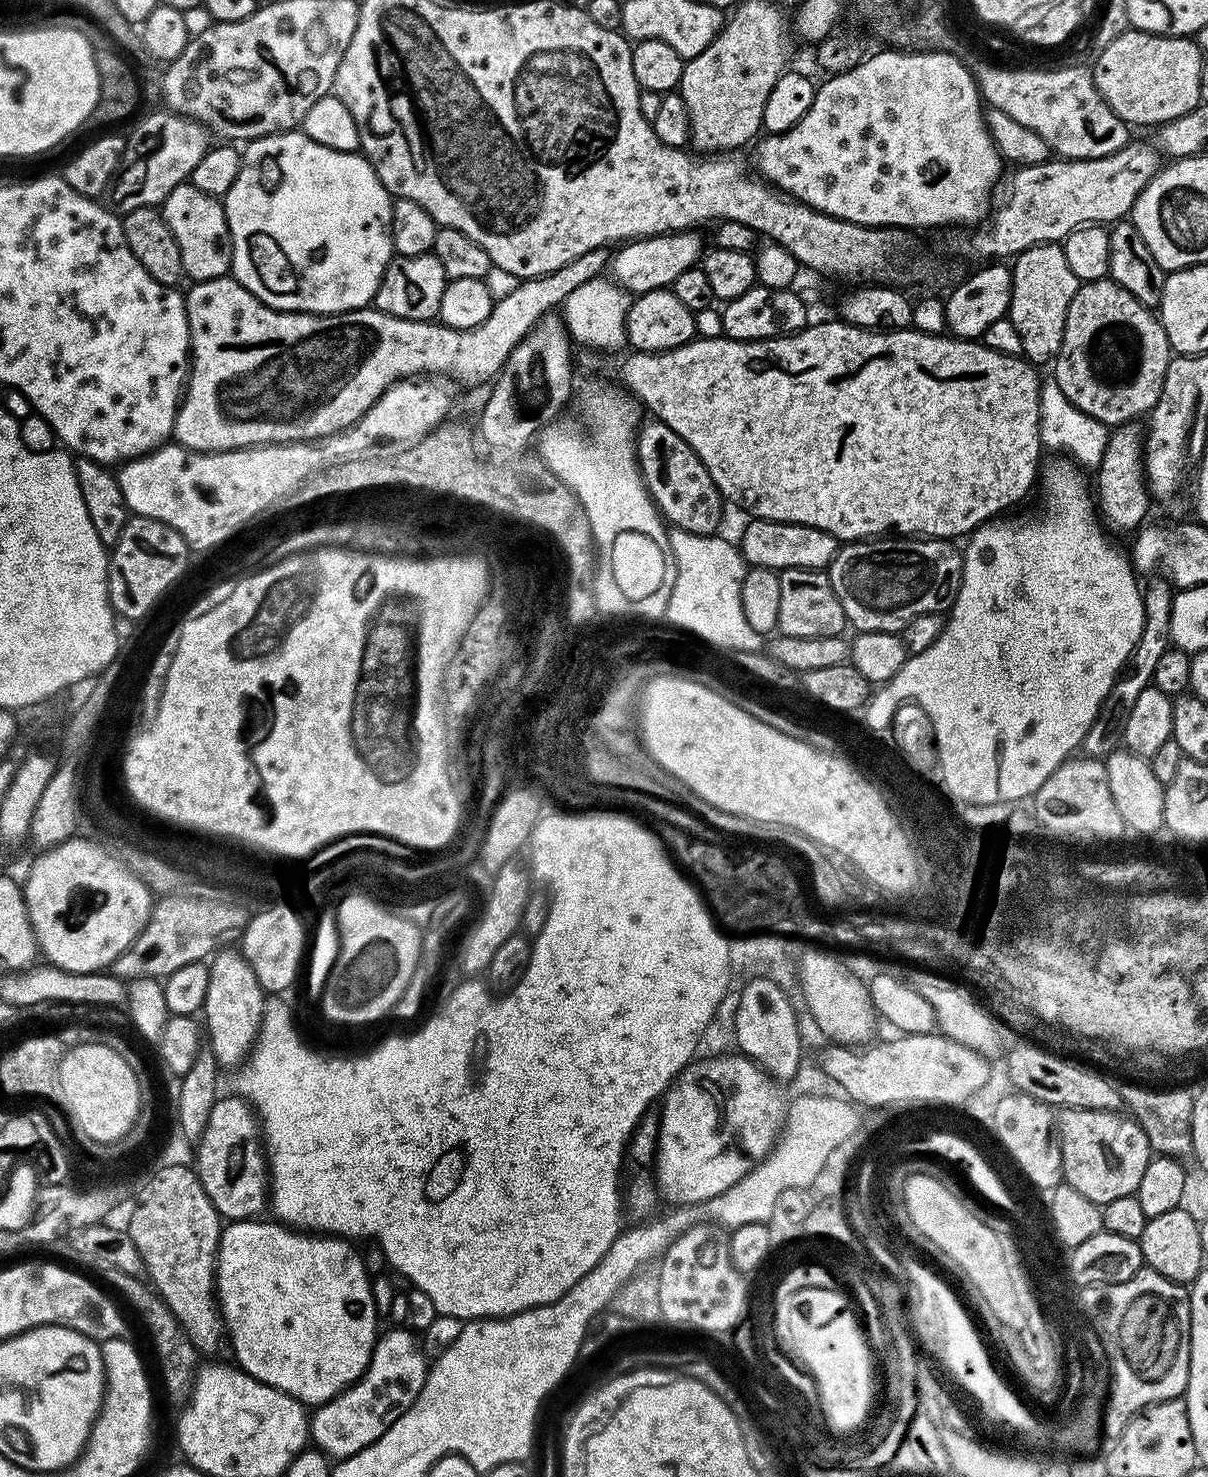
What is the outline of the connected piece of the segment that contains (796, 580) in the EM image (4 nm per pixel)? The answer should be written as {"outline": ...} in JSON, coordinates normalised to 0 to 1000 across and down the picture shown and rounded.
{"outline":[[[651,385],[645,388],[646,404],[644,405],[645,430],[657,432],[684,432],[696,430],[700,425],[697,408],[690,402],[685,387],[674,385]]]}

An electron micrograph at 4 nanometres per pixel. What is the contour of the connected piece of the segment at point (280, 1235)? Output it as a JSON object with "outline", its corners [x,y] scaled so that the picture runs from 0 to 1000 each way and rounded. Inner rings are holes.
{"outline":[[[219,825],[208,826],[194,826],[186,828],[182,833],[182,843],[179,847],[179,871],[178,875],[187,900],[188,907],[192,907],[192,915],[195,917],[195,923],[205,932],[209,932],[214,936],[238,942],[252,952],[264,952],[272,948],[276,948],[281,942],[294,937],[301,930],[308,919],[308,911],[311,909],[313,900],[311,893],[313,889],[308,878],[308,867],[305,864],[305,858],[301,853],[294,848],[292,843],[287,839],[279,838],[274,835],[256,835],[251,833],[243,833],[231,827],[221,829]]]}

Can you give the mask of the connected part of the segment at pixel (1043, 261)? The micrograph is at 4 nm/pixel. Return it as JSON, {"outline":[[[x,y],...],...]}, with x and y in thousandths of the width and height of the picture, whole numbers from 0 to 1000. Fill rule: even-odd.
{"outline":[[[877,165],[860,165],[840,174],[838,204],[834,216],[838,217],[843,226],[846,226],[848,241],[852,244],[857,241],[864,241],[868,245],[873,244],[879,237],[882,210],[886,210],[886,204],[889,204],[889,199],[895,192],[889,183],[886,183],[886,177],[882,177],[882,172]]]}

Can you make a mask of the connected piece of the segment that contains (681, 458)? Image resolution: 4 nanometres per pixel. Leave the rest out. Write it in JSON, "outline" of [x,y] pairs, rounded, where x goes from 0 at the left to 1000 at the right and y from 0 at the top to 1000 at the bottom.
{"outline":[[[545,283],[537,285],[536,288],[534,286],[529,290],[526,311],[541,341],[555,357],[564,357],[575,362],[590,362],[595,358],[593,357],[596,355],[596,349],[599,348],[600,342],[584,316],[579,312],[578,307],[575,307],[573,303],[564,295],[558,294],[558,291],[555,291],[555,288],[551,288]]]}

